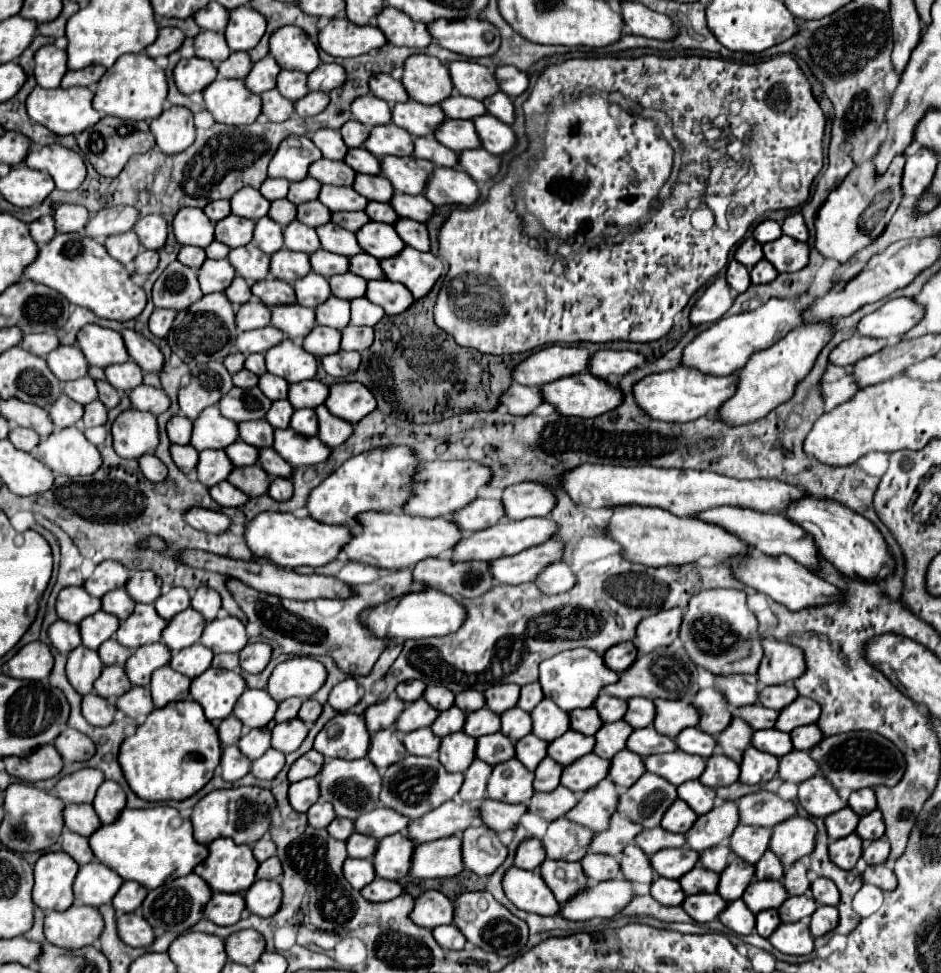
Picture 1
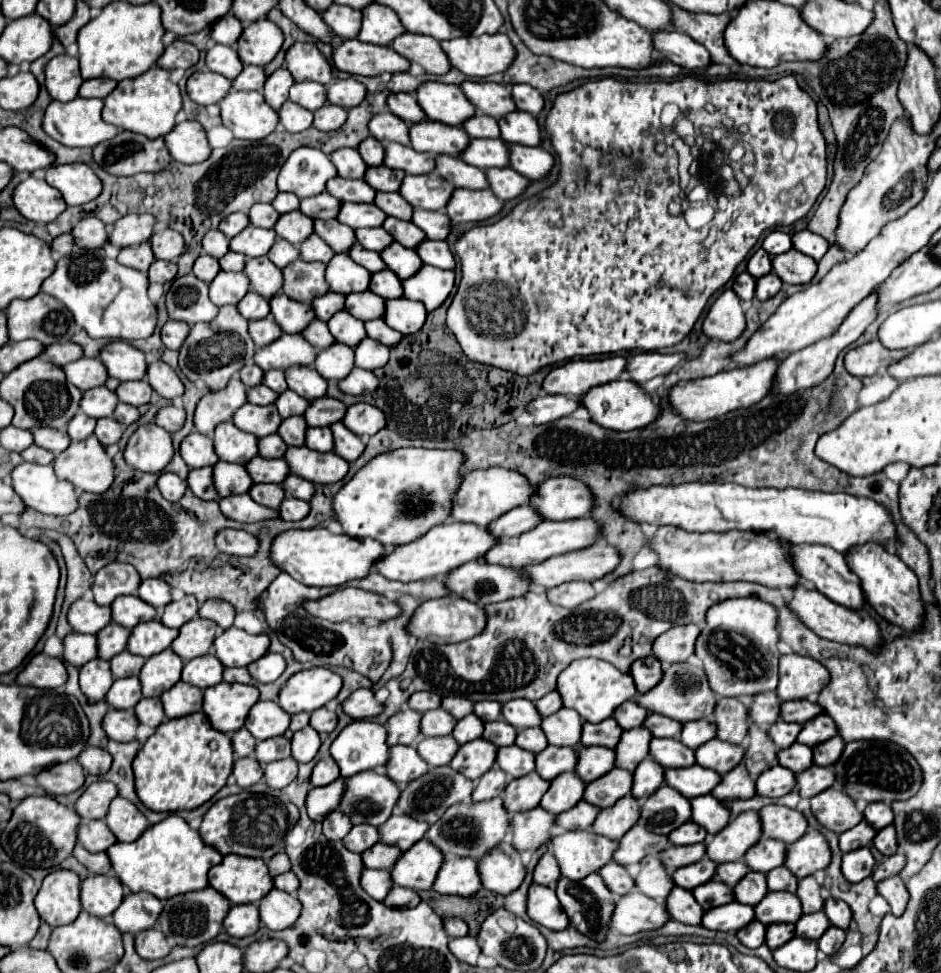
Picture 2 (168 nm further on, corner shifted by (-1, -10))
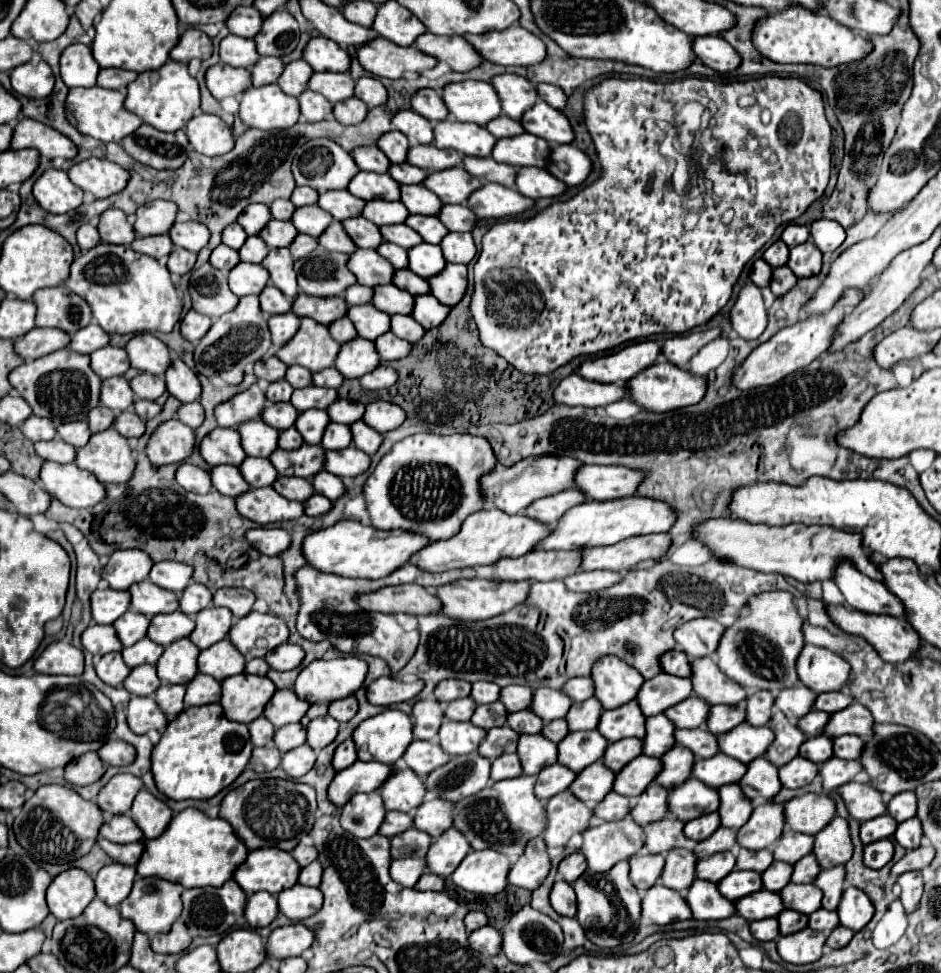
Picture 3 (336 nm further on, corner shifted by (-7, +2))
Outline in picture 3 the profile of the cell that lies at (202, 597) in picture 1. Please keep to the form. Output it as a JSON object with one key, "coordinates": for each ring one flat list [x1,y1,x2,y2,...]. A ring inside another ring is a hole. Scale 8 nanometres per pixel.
{"coordinates":[[220,588,214,592,214,604,230,608,236,620,244,618,252,610,254,600,254,592,248,592,246,588]]}

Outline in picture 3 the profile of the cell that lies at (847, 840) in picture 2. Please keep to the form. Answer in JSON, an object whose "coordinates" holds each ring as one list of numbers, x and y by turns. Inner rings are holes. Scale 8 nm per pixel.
{"coordinates":[[884,814,884,816,878,816,878,818,864,822,860,826,860,838,862,838,864,844,870,844,870,842,876,842,876,840,894,836,896,828,898,828,898,822,892,816]]}

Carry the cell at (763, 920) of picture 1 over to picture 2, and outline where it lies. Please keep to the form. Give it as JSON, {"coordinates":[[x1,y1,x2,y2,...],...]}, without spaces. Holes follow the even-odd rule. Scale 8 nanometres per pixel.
{"coordinates":[[770,924,766,928,766,946,770,950,776,950,790,938,794,938,794,924]]}

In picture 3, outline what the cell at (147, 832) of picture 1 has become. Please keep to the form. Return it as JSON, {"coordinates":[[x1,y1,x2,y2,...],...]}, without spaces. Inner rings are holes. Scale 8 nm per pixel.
{"coordinates":[[186,808,172,818,166,832,156,840,142,840,146,850,136,866,140,876,160,876,182,884,184,888,222,886,228,882,236,868,244,864,248,848,234,834,234,828,222,818,208,818,196,808]]}

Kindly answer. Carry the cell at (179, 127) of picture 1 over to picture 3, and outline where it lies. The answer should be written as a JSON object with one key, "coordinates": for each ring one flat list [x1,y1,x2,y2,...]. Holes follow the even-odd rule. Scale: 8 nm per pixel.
{"coordinates":[[198,114,186,124,192,148,204,156,222,156,234,148,232,128,218,116]]}

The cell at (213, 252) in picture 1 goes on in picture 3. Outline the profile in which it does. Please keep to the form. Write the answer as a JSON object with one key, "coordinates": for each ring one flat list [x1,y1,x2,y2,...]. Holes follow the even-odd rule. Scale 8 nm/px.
{"coordinates":[[252,236,252,238,248,238,244,242,244,246,238,252,240,252,240,260,242,262,260,264,264,260,264,256,268,256,270,248,264,244,264,240,260,240,260,236]]}

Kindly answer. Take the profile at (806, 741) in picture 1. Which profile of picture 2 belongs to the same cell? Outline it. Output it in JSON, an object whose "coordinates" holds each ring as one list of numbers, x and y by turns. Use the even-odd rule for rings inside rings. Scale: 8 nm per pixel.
{"coordinates":[[834,736,834,740,826,740,824,744,816,744,812,748,814,752,814,764,818,766,830,766,838,760,838,756,842,754,844,748,844,740,840,736]]}

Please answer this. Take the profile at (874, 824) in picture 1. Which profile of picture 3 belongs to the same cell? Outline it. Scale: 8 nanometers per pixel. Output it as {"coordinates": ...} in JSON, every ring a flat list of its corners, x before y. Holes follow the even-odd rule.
{"coordinates":[[910,818,910,820,902,822,902,824,898,824,896,834,894,834,894,838,898,840,898,844,904,846,904,848,908,848,908,850,918,848,922,836,924,836,924,832,922,832,922,824,920,824,918,818]]}

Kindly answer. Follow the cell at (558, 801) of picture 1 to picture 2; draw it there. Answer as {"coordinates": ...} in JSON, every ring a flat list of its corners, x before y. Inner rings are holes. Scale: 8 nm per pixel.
{"coordinates":[[580,800,574,808,562,812,562,814,556,814,554,816,554,822,556,822,556,826,560,826,565,831,586,830,594,822,596,814,598,814,598,808,596,806]]}

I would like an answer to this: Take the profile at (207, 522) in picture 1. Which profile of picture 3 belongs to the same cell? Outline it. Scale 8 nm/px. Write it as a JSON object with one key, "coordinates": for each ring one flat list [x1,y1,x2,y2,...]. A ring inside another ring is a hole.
{"coordinates":[[254,528,246,532,246,540,266,556,280,556,292,544,290,534,282,528]]}

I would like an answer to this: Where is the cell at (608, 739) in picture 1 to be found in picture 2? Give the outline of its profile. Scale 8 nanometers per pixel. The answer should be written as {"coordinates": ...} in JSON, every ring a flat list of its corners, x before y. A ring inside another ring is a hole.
{"coordinates":[[644,726,624,730,622,740,614,748,616,768,624,768,624,770,634,772,638,762,642,762,648,756,650,738,652,738,652,734]]}

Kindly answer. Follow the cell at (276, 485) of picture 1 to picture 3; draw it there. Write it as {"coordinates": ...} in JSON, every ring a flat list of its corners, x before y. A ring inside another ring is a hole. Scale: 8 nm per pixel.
{"coordinates":[[314,494,312,498,308,498,304,502,304,512,308,516,322,516,324,512,328,512,328,508,332,508,332,502,328,502,324,496]]}

